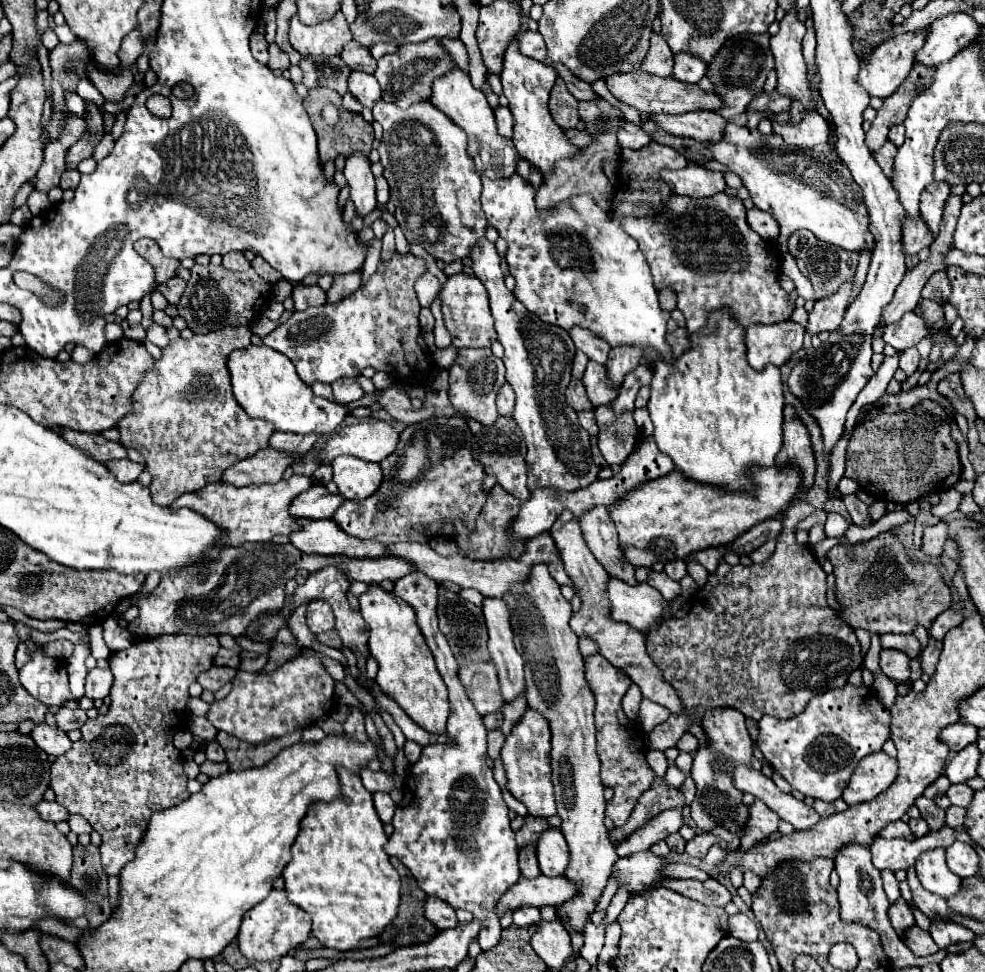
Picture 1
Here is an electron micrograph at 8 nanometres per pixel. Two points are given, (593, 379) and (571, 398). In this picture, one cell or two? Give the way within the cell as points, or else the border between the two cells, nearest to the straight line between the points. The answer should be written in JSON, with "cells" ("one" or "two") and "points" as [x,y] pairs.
{"cells":"two","points":[[581,380],[582,384],[584,384],[585,386],[587,397],[590,399],[590,402],[592,403],[592,406],[595,409]]}

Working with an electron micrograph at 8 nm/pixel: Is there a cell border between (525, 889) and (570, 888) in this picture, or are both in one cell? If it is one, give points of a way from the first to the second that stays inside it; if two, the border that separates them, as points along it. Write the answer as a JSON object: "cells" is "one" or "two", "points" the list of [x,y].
{"cells":"one","points":[[527,891]]}

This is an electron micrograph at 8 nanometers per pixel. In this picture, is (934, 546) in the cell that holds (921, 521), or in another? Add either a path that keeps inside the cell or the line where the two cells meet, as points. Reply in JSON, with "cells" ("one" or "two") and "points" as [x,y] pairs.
{"cells":"two","points":[[920,552],[922,548],[924,528],[932,527],[941,522]]}

